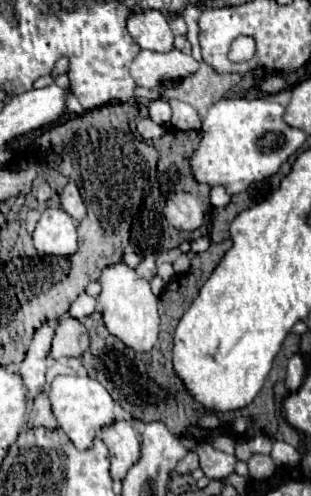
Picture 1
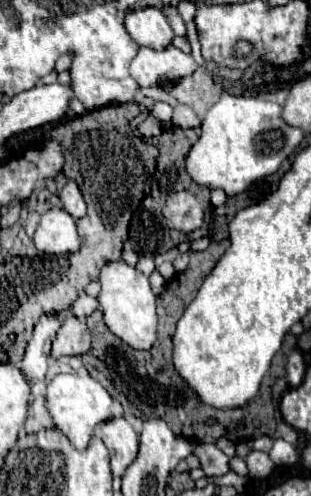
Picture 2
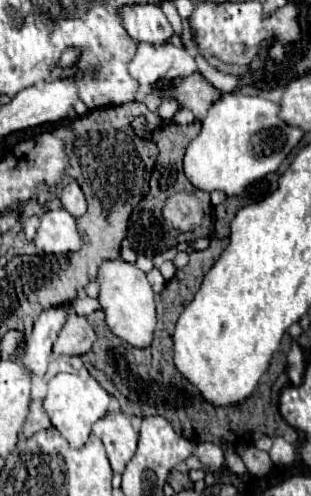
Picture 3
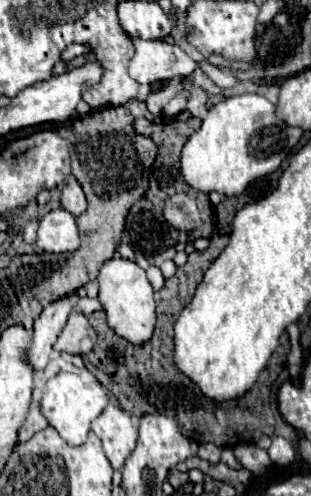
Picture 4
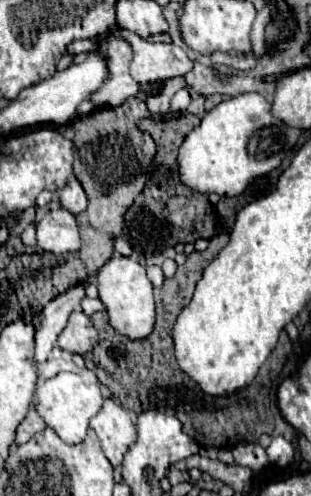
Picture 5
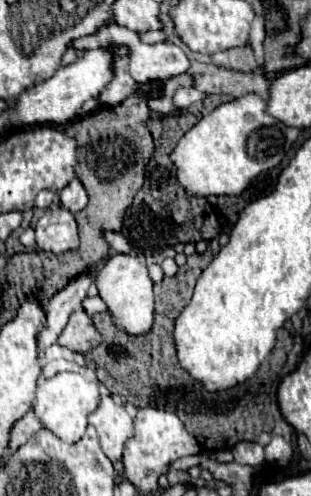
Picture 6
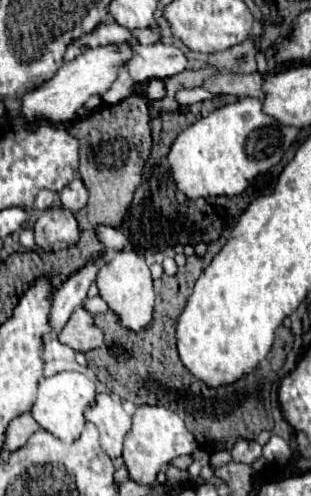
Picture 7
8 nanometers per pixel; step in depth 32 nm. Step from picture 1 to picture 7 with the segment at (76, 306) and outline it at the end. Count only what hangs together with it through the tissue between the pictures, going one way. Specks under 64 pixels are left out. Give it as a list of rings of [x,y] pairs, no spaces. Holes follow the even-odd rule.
[[[96,296],[96,298],[88,298],[88,300],[84,302],[84,308],[86,308],[90,314],[98,314],[98,312],[106,312],[106,310],[108,310],[108,304],[106,304],[100,296]]]

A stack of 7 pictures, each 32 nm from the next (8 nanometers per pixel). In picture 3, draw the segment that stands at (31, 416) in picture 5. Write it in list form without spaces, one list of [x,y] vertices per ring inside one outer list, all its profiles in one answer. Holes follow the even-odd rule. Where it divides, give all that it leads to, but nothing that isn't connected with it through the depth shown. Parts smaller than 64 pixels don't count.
[[[36,398],[30,404],[30,414],[28,414],[28,420],[26,420],[22,432],[28,438],[28,436],[32,436],[32,434],[36,434],[38,430],[44,430],[44,428],[52,428],[52,422],[48,420],[48,414],[44,412],[42,398]]]

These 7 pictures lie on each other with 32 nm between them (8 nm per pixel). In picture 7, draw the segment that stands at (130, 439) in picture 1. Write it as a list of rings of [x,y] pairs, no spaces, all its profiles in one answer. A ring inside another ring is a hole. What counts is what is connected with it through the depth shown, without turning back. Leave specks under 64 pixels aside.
[[[102,392],[96,396],[96,404],[86,410],[86,420],[98,428],[102,450],[112,460],[120,458],[124,436],[128,434],[128,428],[132,428],[132,418],[122,408],[122,402],[116,396]]]

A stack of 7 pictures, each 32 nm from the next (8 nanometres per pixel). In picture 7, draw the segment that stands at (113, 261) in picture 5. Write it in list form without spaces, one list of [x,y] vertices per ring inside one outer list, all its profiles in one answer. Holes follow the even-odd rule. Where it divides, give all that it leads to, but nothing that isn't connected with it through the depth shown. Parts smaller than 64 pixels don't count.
[[[132,250],[114,252],[110,260],[100,268],[96,276],[96,286],[100,290],[100,296],[110,306],[110,310],[118,316],[120,326],[140,332],[150,326],[152,322],[152,310],[154,310],[154,290],[152,290],[152,278],[148,264]]]

